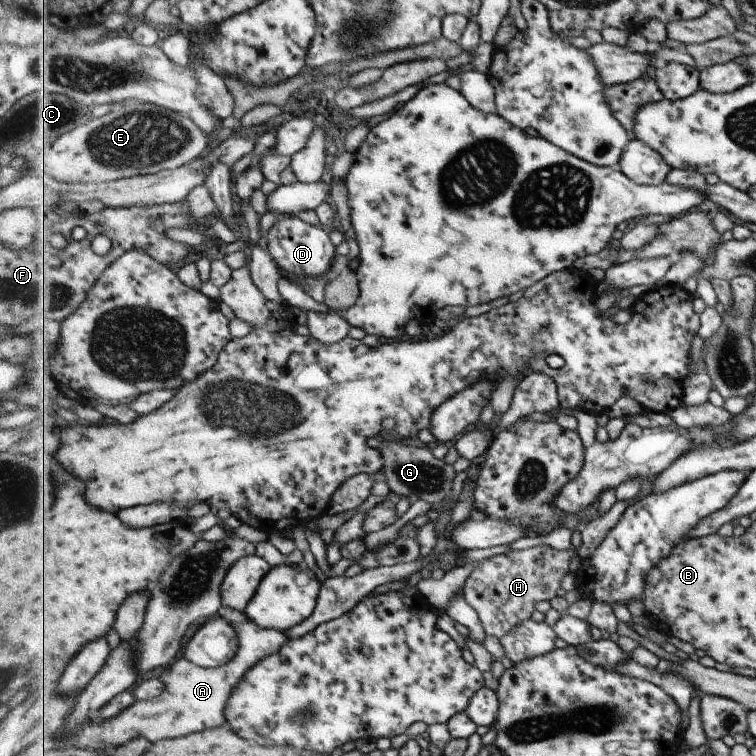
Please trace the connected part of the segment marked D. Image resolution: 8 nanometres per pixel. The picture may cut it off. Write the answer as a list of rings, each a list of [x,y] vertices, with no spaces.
[[[285,215],[269,230],[267,250],[276,262],[278,270],[288,275],[301,277],[317,277],[329,270],[333,259],[339,255],[336,246],[329,238],[329,229],[303,222],[297,216]]]

